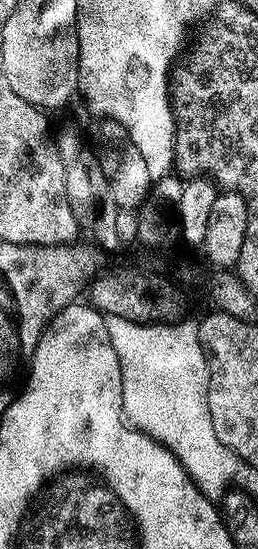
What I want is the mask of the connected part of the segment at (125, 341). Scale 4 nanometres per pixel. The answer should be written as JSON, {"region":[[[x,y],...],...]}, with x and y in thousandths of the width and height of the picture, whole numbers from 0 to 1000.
{"region":[[[430,579],[415,583],[415,599],[469,667],[477,752],[492,769],[640,811],[775,896],[833,914],[884,894],[880,880],[934,845],[911,825],[841,798],[841,783],[826,783],[802,730],[818,687],[802,647],[771,621],[767,596],[752,588],[709,588],[543,594]]]}

